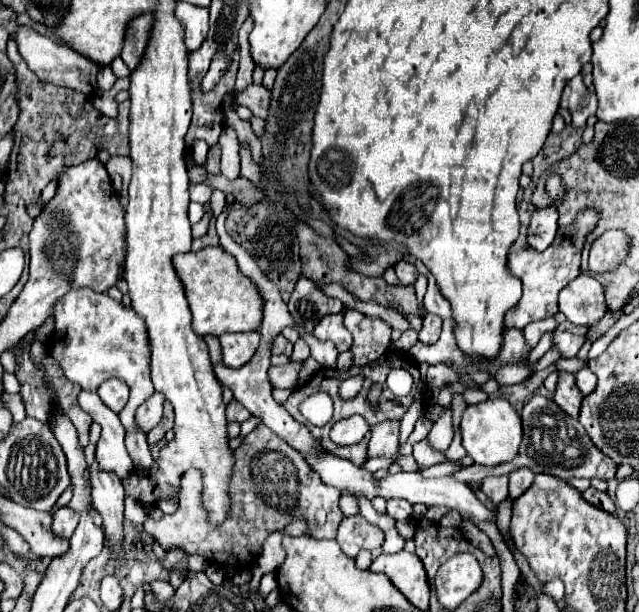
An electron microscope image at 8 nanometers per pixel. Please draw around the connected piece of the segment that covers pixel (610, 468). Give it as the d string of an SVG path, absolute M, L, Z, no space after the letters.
M534 395L530 401L526 401L522 409L522 443L520 443L518 455L512 461L496 465L496 467L470 465L458 471L454 477L460 479L462 483L482 481L490 475L508 475L510 471L516 471L518 467L528 467L534 473L548 473L562 481L568 481L574 477L586 477L586 479L598 477L598 479L608 481L616 477L616 469L618 469L618 465L608 455L604 455L602 451L594 447L588 433L580 425L580 421L560 411L560 407L544 395Z

